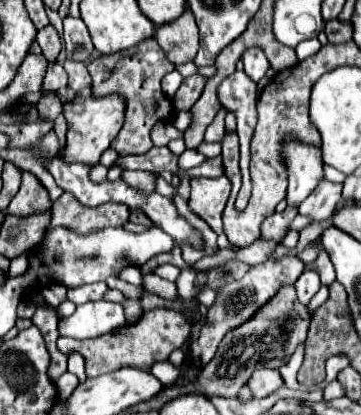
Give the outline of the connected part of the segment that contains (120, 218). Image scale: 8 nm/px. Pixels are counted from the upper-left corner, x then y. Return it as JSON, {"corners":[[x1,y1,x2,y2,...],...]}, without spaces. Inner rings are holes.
{"corners":[[63,193,53,203,53,213,69,213,71,227,77,231,93,231,99,227,121,227,127,221,127,205,107,203,99,207,83,207,71,193]]}

